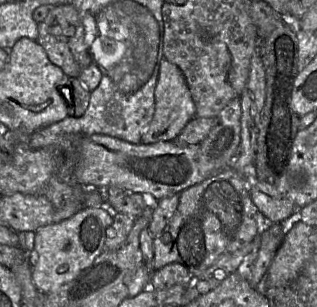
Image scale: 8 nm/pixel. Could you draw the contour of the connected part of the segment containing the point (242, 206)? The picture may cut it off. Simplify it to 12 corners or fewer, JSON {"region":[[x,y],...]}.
{"region":[[234,168],[179,194],[152,269],[199,274],[258,235]]}

